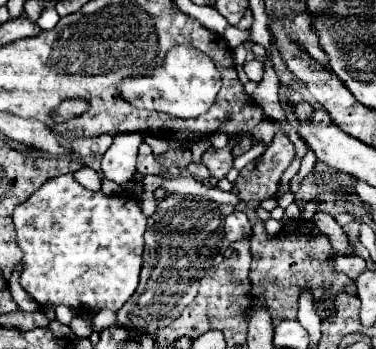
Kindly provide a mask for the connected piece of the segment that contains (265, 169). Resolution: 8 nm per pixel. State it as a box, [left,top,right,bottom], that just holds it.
[236,132,294,208]

